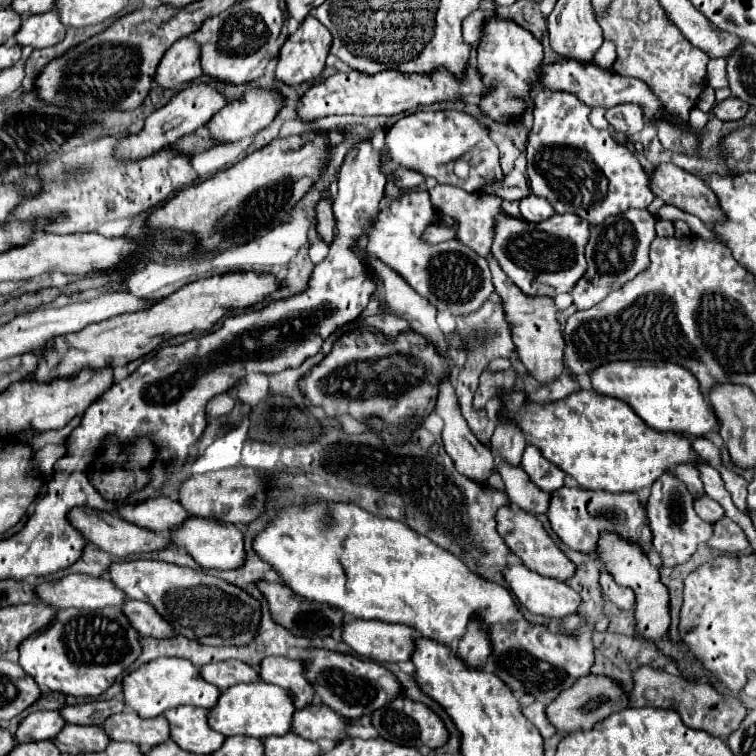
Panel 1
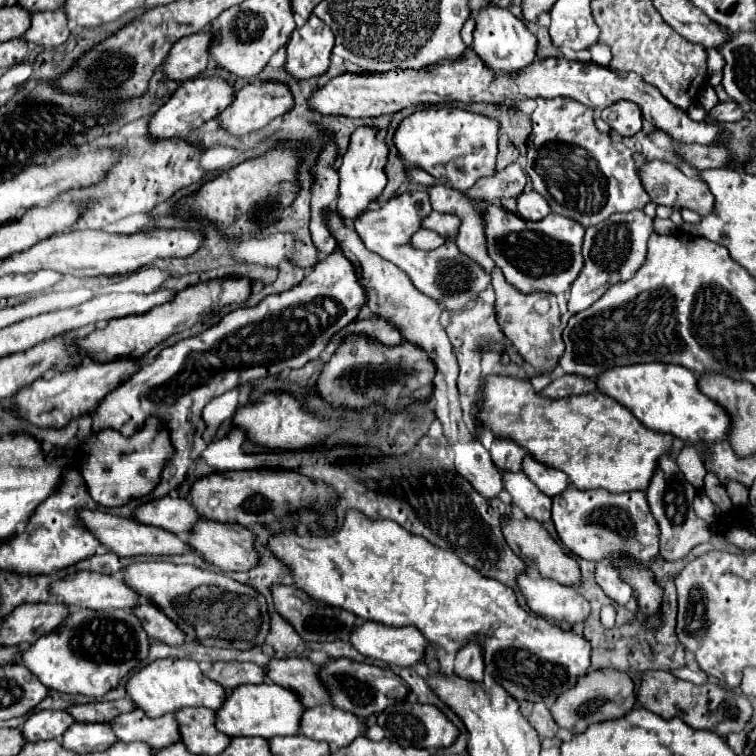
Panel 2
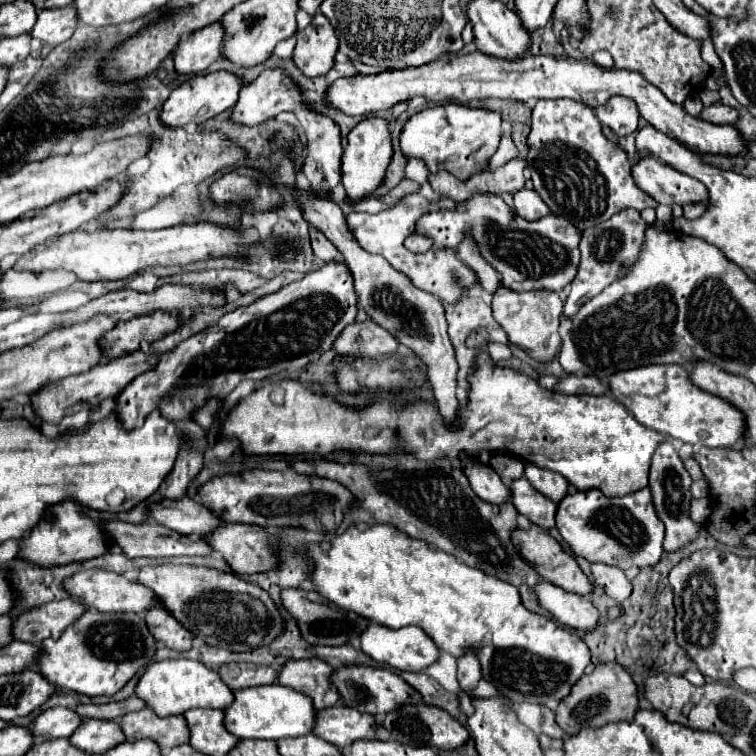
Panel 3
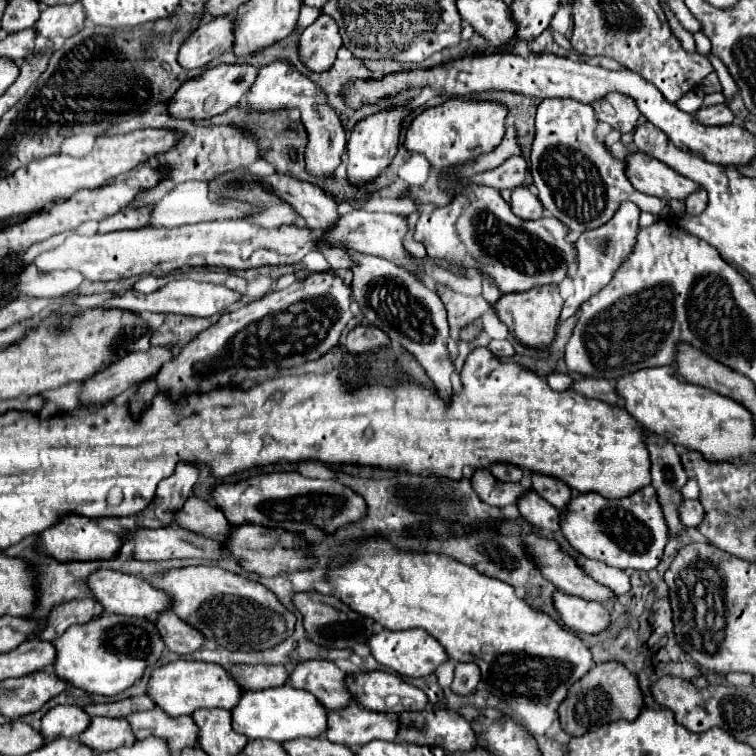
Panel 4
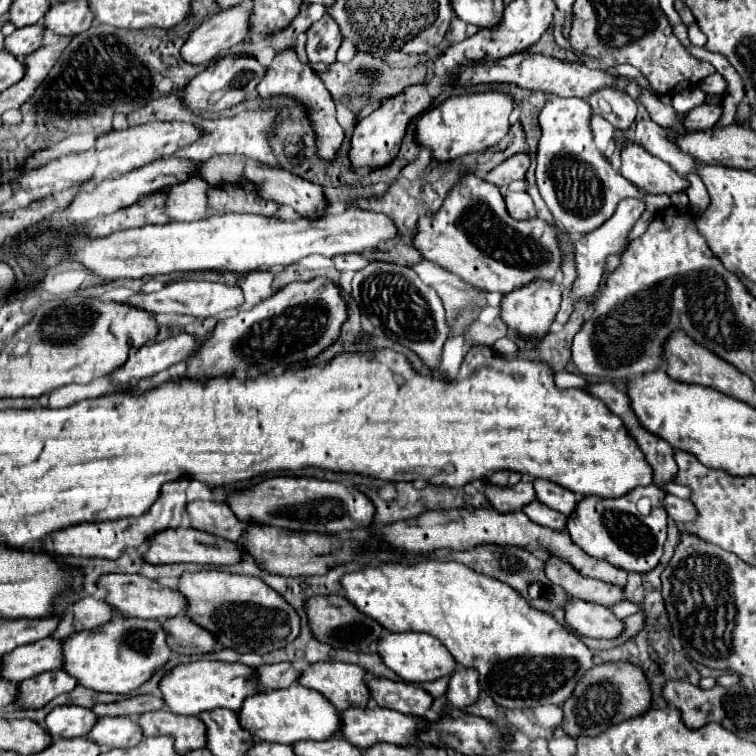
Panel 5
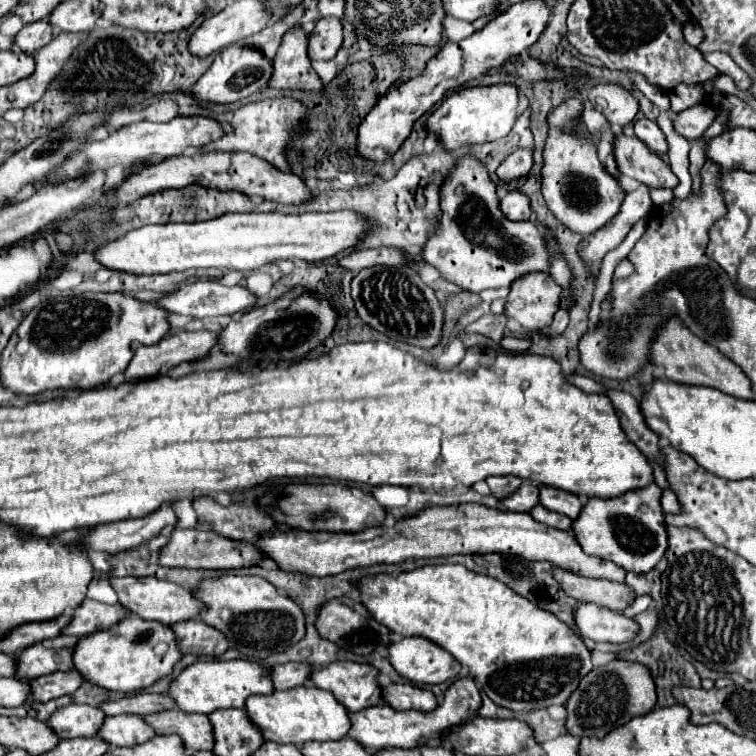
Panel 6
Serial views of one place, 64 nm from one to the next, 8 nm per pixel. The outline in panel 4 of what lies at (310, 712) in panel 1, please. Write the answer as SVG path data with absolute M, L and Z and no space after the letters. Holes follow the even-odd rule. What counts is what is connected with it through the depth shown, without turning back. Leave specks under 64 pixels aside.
M356 704L328 714L328 740L344 744L352 750L372 740L396 740L400 732L400 718L396 714L374 712Z

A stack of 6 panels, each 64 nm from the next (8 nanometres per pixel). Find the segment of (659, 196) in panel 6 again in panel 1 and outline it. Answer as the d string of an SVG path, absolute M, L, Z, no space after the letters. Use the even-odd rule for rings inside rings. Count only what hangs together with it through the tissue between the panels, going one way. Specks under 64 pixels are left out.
M534 92L534 124L528 134L528 178L532 192L544 196L558 214L576 214L588 220L590 226L600 224L608 216L616 216L630 208L646 208L654 194L650 192L650 176L642 170L636 156L620 142L612 138L608 130L596 130L590 120L590 108L582 104L576 96L566 92Z

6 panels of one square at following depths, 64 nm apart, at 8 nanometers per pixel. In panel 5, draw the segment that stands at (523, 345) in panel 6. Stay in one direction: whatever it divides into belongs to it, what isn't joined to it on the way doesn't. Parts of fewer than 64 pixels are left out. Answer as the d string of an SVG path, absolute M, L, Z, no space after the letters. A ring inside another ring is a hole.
M508 337L498 339L493 349L502 356L513 356L519 352L517 345Z

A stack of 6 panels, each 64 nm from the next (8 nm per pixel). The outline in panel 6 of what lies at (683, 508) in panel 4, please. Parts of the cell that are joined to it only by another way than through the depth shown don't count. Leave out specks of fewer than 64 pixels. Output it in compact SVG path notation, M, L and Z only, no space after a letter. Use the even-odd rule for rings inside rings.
M662 490L662 498L660 498L660 502L662 502L662 510L664 512L678 512L678 504L676 504L676 494L672 492L672 490Z

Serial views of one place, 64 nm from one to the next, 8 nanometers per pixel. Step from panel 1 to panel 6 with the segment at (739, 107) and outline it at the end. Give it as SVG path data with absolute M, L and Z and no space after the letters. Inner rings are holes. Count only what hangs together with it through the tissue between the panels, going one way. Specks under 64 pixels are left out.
M696 104L692 108L686 108L674 118L674 130L686 140L696 140L714 122L714 118L716 118L714 108L706 104Z

